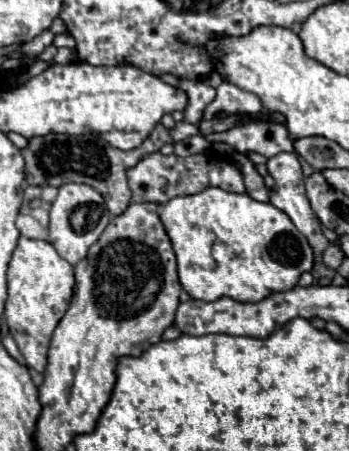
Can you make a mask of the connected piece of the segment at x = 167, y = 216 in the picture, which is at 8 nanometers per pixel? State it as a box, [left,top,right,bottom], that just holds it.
[158,187,314,303]

